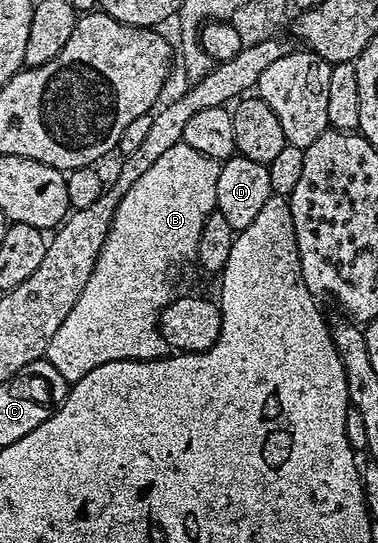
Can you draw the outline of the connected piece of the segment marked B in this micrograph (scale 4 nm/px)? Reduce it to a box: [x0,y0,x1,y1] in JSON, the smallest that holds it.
[44,143,221,383]

